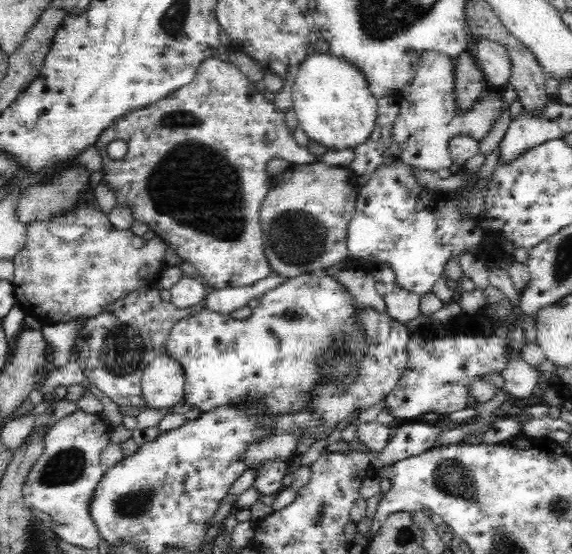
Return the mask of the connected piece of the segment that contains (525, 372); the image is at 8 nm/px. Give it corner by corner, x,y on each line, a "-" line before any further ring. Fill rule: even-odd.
521,356
511,357
508,366
503,374
506,382
505,390
507,394
512,394
516,398
528,398
535,391
536,384
540,379
537,370
529,366

